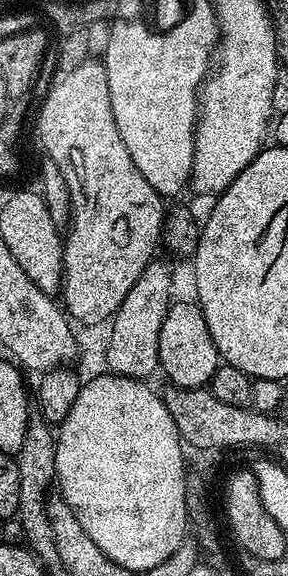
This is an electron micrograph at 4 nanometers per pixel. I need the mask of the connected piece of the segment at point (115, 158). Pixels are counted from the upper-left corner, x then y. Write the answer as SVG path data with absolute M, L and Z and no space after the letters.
M103 61L83 62L74 72L63 72L59 77L40 106L36 126L40 129L43 153L58 164L66 180L72 205L72 220L66 227L64 242L62 306L69 319L82 326L93 326L111 319L126 292L134 288L134 280L138 280L146 264L157 257L156 245L159 247L162 242L166 202L157 190L146 184L146 176L138 172L138 164L130 160L130 152L126 152L126 144L122 144L122 136L118 136L114 108L110 108L110 80Z

